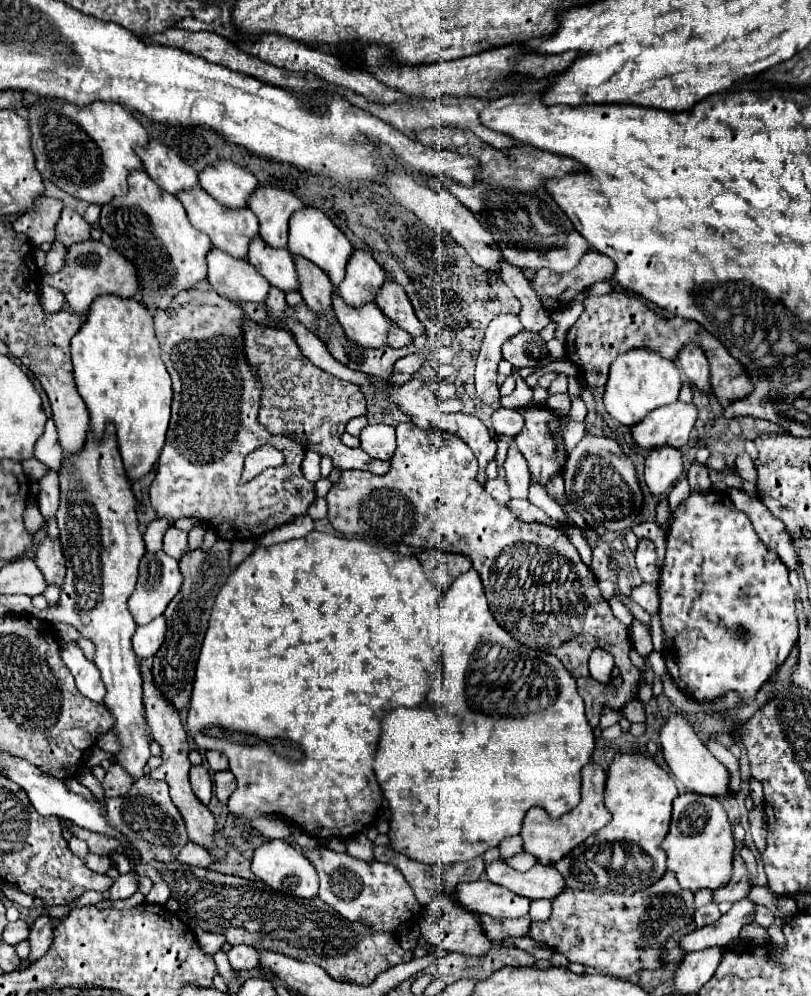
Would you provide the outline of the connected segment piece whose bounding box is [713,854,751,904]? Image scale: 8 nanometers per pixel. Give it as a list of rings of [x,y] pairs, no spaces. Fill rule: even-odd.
[[[735,854],[733,858],[733,872],[731,872],[731,878],[725,886],[713,890],[713,902],[715,904],[721,904],[721,902],[737,902],[741,898],[745,898],[745,894],[749,892],[751,888],[751,880],[747,876],[747,868],[745,868],[745,862],[739,854]]]

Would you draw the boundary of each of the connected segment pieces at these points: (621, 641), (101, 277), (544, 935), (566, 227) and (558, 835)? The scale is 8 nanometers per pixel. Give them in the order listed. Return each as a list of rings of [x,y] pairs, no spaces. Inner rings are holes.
[[[411,422],[399,424],[397,456],[391,458],[391,470],[383,476],[363,470],[343,470],[339,480],[331,486],[329,494],[325,496],[329,504],[327,518],[337,532],[345,536],[363,538],[369,544],[381,548],[391,548],[403,542],[411,548],[421,550],[437,548],[453,554],[465,554],[481,576],[493,618],[517,642],[551,652],[565,664],[565,668],[571,672],[579,686],[579,696],[585,702],[587,720],[595,728],[599,724],[601,706],[609,704],[615,710],[623,708],[623,704],[633,698],[635,686],[641,682],[641,672],[629,660],[631,640],[627,626],[623,626],[613,616],[609,602],[601,596],[599,588],[595,588],[595,574],[591,572],[591,568],[587,568],[587,564],[581,562],[579,552],[565,534],[547,524],[517,522],[507,506],[501,506],[495,500],[491,500],[491,496],[475,480],[475,476],[477,458],[463,440],[457,440],[457,436],[445,436],[443,432],[429,434]],[[593,648],[603,648],[615,656],[615,666],[623,680],[621,688],[605,688],[603,684],[591,678],[587,662]]]
[[[87,240],[69,246],[63,266],[65,268],[59,270],[57,274],[44,276],[43,282],[63,292],[69,308],[77,314],[87,312],[97,296],[115,294],[121,298],[133,298],[137,294],[137,272],[133,272],[133,264],[117,256],[117,252],[111,246],[99,240]]]
[[[665,872],[657,884],[635,894],[587,894],[563,888],[553,900],[549,920],[531,922],[529,938],[567,956],[569,962],[597,968],[601,974],[629,978],[639,970],[659,968],[659,946],[681,926],[693,920],[693,894],[677,884],[673,872]]]
[[[457,128],[423,130],[415,136],[415,140],[433,146],[435,136],[443,136],[441,140],[437,140],[437,148],[447,148],[459,154],[471,154],[475,158],[481,158],[481,176],[477,176],[477,184],[473,188],[465,188],[453,180],[437,180],[437,178],[425,178],[425,180],[431,186],[445,188],[457,200],[461,200],[469,210],[473,210],[477,220],[481,220],[483,228],[487,228],[497,240],[497,244],[501,244],[505,262],[519,266],[523,270],[549,268],[553,272],[569,272],[589,252],[589,244],[585,242],[585,238],[575,232],[571,220],[555,204],[553,196],[549,196],[543,184],[551,176],[585,172],[585,168],[579,162],[525,144],[517,144],[511,150],[497,150],[489,144],[473,142],[471,138],[477,138],[473,132]]]
[[[589,762],[581,770],[581,778],[583,778],[581,802],[579,802],[579,806],[575,806],[567,814],[563,814],[559,818],[551,818],[539,806],[535,806],[535,808],[531,808],[527,812],[527,816],[523,820],[523,828],[521,828],[521,838],[523,838],[523,844],[525,844],[525,852],[535,854],[539,858],[539,862],[553,864],[553,862],[561,860],[561,856],[565,856],[571,848],[575,848],[577,844],[581,844],[587,836],[591,836],[593,832],[597,832],[599,828],[603,828],[611,820],[611,814],[609,814],[609,810],[603,804],[605,780],[607,780],[605,770],[599,764]]]

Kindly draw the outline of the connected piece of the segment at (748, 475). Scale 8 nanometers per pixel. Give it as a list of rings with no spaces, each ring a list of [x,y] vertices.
[[[741,454],[737,460],[735,460],[735,468],[739,472],[739,476],[751,484],[757,484],[757,472],[755,472],[755,466],[753,466],[753,460],[747,456],[747,454]]]

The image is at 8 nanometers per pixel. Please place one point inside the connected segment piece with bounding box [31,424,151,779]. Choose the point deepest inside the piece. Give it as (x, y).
(101, 542)

